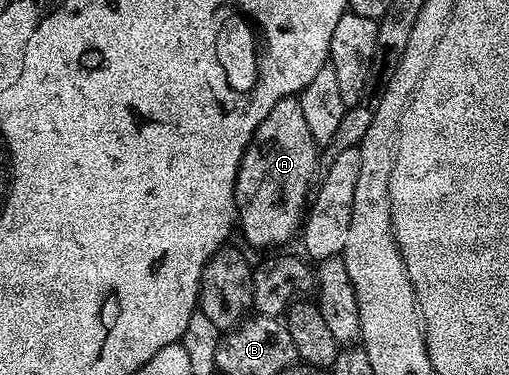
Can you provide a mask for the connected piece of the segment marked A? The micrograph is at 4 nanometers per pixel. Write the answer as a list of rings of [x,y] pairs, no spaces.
[[[284,97],[279,99],[279,103],[275,103],[275,107],[271,107],[271,111],[267,111],[267,119],[263,119],[263,123],[259,123],[259,127],[253,136],[253,143],[247,147],[247,151],[243,155],[243,159],[239,163],[239,171],[235,179],[235,203],[237,204],[237,220],[239,222],[239,233],[246,237],[253,245],[285,245],[289,240],[298,236],[299,230],[303,225],[303,214],[307,209],[307,202],[311,197],[311,185],[309,189],[309,180],[316,178],[319,173],[319,165],[317,169],[317,157],[319,161],[319,146],[311,135],[311,130],[307,127],[307,122],[303,120],[303,107],[297,97]]]

